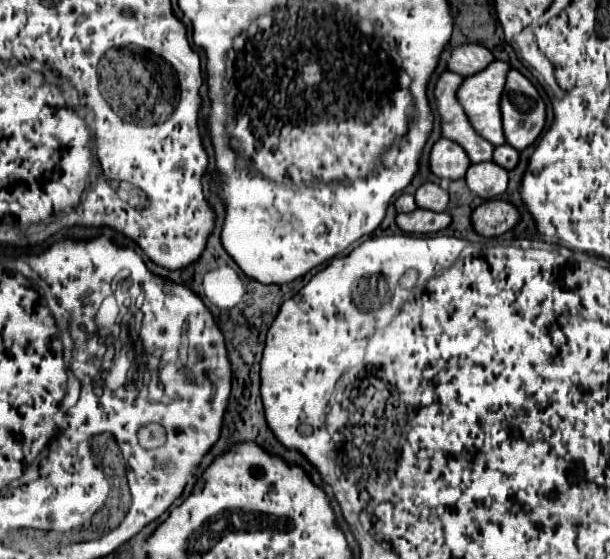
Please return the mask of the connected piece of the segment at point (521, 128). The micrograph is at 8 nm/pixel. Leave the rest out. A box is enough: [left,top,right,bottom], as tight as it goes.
[502,69,546,151]

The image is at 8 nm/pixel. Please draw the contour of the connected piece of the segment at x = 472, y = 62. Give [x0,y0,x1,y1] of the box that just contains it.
[448,45,494,77]

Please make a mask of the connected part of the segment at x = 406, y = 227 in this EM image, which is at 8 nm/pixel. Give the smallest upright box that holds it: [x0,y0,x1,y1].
[396,209,452,233]

